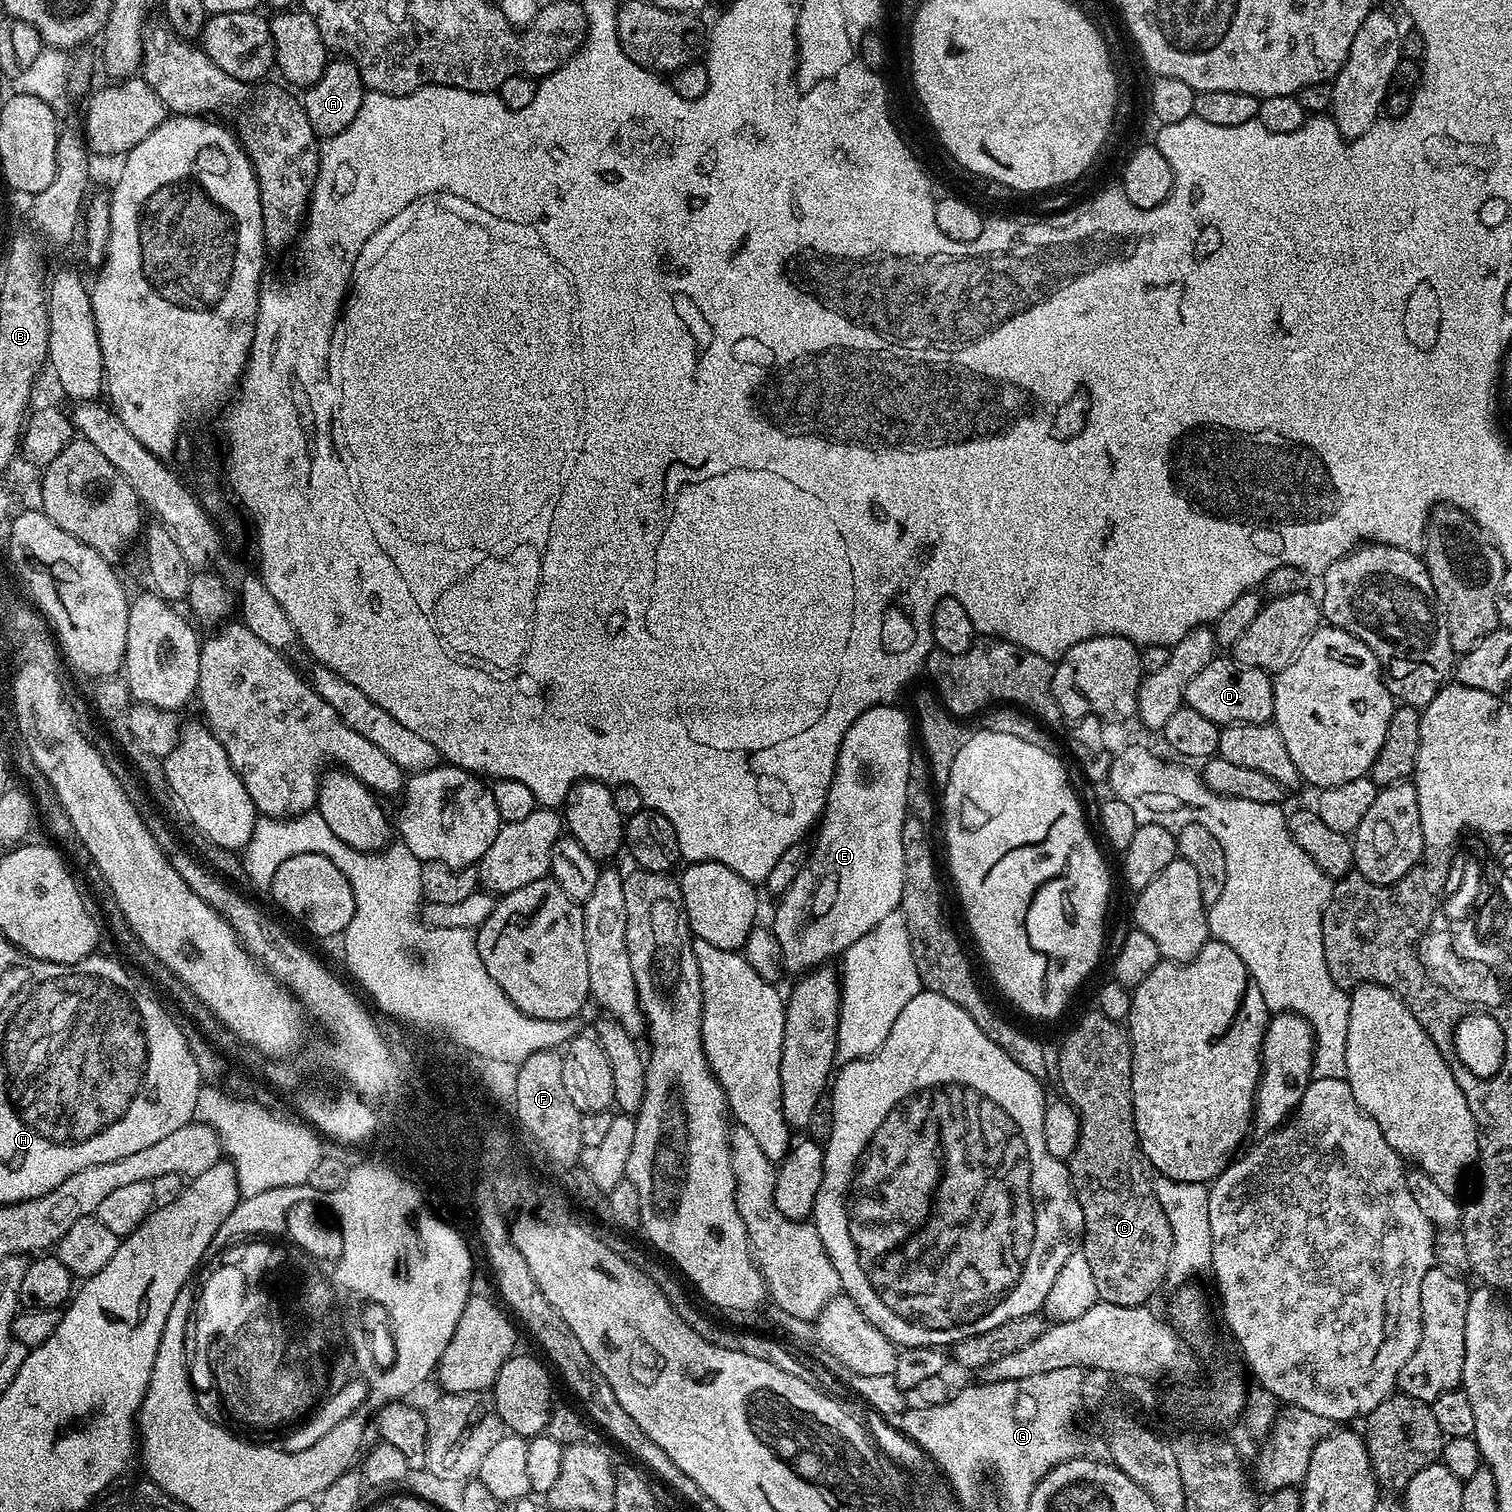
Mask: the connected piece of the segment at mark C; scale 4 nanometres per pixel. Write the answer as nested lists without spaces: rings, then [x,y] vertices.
[[[1098,1010],[1091,1011],[1086,1013],[1073,1026],[1072,1033],[1064,1040],[1064,1045],[1060,1044],[1058,1048],[1060,1054],[1058,1084],[1060,1084],[1061,1090],[1064,1091],[1061,1092],[1063,1099],[1067,1100],[1072,1105],[1072,1109],[1080,1116],[1078,1142],[1071,1156],[1066,1161],[1068,1165],[1068,1177],[1072,1179],[1072,1195],[1080,1207],[1082,1250],[1086,1254],[1086,1266],[1088,1267],[1090,1284],[1094,1289],[1095,1295],[1097,1292],[1100,1295],[1097,1297],[1105,1304],[1139,1308],[1149,1303],[1148,1299],[1163,1286],[1164,1279],[1166,1281],[1169,1279],[1170,1269],[1172,1267],[1172,1231],[1170,1230],[1170,1222],[1166,1222],[1166,1210],[1162,1210],[1162,1206],[1156,1197],[1154,1169],[1142,1150],[1140,1140],[1136,1137],[1136,1119],[1134,1118],[1134,1106],[1132,1105],[1132,1040],[1128,1036],[1123,1023],[1106,1018]]]

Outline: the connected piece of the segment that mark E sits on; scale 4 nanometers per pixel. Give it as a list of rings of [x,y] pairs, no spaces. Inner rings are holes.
[[[885,702],[866,710],[842,738],[824,811],[814,832],[816,845],[810,848],[808,860],[790,890],[779,897],[776,917],[770,921],[789,973],[803,974],[827,965],[854,946],[862,934],[874,932],[886,914],[899,909],[904,889],[902,826],[909,815],[906,782],[910,778],[910,758],[914,751],[914,724],[909,713],[907,716],[896,706]]]

